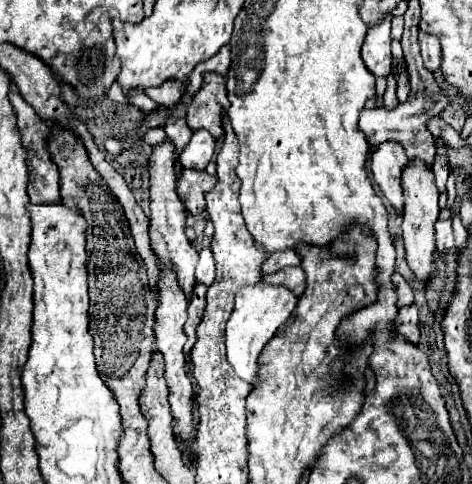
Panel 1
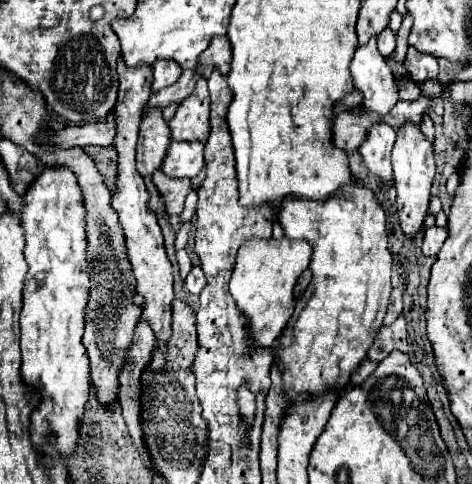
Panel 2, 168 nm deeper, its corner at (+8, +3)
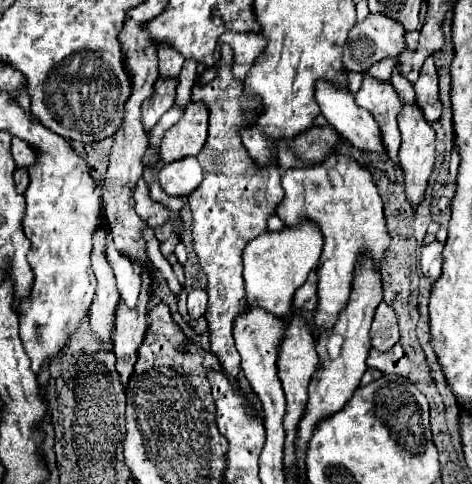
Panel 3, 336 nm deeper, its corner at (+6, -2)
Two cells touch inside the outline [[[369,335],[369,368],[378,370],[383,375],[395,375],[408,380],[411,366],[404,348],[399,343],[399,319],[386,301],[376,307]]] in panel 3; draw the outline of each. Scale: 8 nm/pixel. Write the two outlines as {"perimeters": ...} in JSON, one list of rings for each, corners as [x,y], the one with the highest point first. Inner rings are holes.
{"perimeters":[[[[386,301],[376,307],[369,335],[371,349],[380,352],[389,352],[396,343],[399,343],[399,319]]],[[[396,343],[389,352],[370,349],[367,365],[369,368],[378,370],[383,375],[395,375],[408,380],[411,369],[408,359],[404,348],[400,343]]]]}

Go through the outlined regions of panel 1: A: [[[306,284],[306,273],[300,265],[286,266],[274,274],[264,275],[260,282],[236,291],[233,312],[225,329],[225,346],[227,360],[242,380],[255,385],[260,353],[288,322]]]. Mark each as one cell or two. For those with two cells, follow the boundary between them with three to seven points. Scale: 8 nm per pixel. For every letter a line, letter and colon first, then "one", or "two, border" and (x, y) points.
A: two, border (261, 280), (270, 284), (284, 285), (298, 297)

